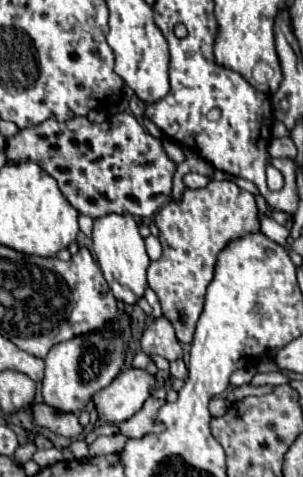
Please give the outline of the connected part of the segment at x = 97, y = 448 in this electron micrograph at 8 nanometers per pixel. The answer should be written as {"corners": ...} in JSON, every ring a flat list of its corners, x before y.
{"corners":[[99,436,91,446,89,446,89,454,91,456,99,456,99,454,113,454,117,450,121,450,127,442,127,436]]}

